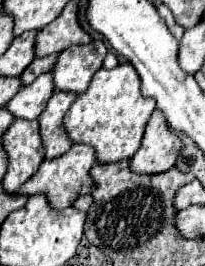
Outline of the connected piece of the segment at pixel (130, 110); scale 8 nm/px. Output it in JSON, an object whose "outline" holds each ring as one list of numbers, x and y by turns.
{"outline":[[123,63,123,65,117,65,115,69,107,71,107,69,99,69,95,75,93,75,93,81,89,85,89,89,85,93,81,93,75,103,71,105,71,109,67,111,65,119,63,119,63,127,69,135,69,139,73,143,85,143,85,145,91,145,95,149,95,157,97,157,97,163,117,163,117,161,123,161,123,159,131,159,135,155,135,151,139,149,141,145,141,139,143,139,143,131,145,131,145,125,151,117,151,113,155,111,155,101,153,99,145,99,139,91,139,77,135,73,135,69,129,65,129,63]]}

